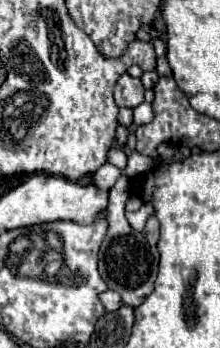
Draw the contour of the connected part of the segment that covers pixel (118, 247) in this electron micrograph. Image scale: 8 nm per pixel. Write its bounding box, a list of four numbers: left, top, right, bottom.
[99,176,159,308]

